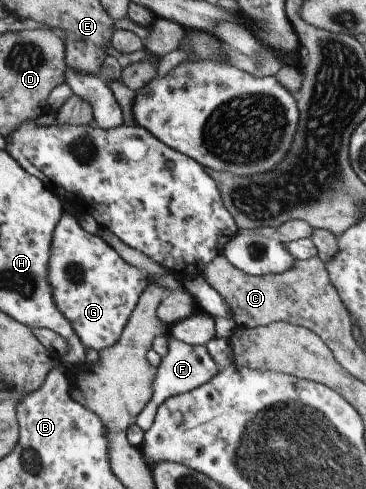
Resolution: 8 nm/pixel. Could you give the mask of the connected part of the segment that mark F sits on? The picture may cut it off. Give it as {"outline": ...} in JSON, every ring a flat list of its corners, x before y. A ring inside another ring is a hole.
{"outline":[[167,336,167,339,166,355,160,358,161,361,157,365,151,383,152,393,149,402,141,409,134,420,136,427,141,429,141,432,145,432,151,426,156,410,163,401,166,401,170,396,183,394,200,387,203,383,209,382,211,377,219,371,203,346,191,346,169,336]]}

